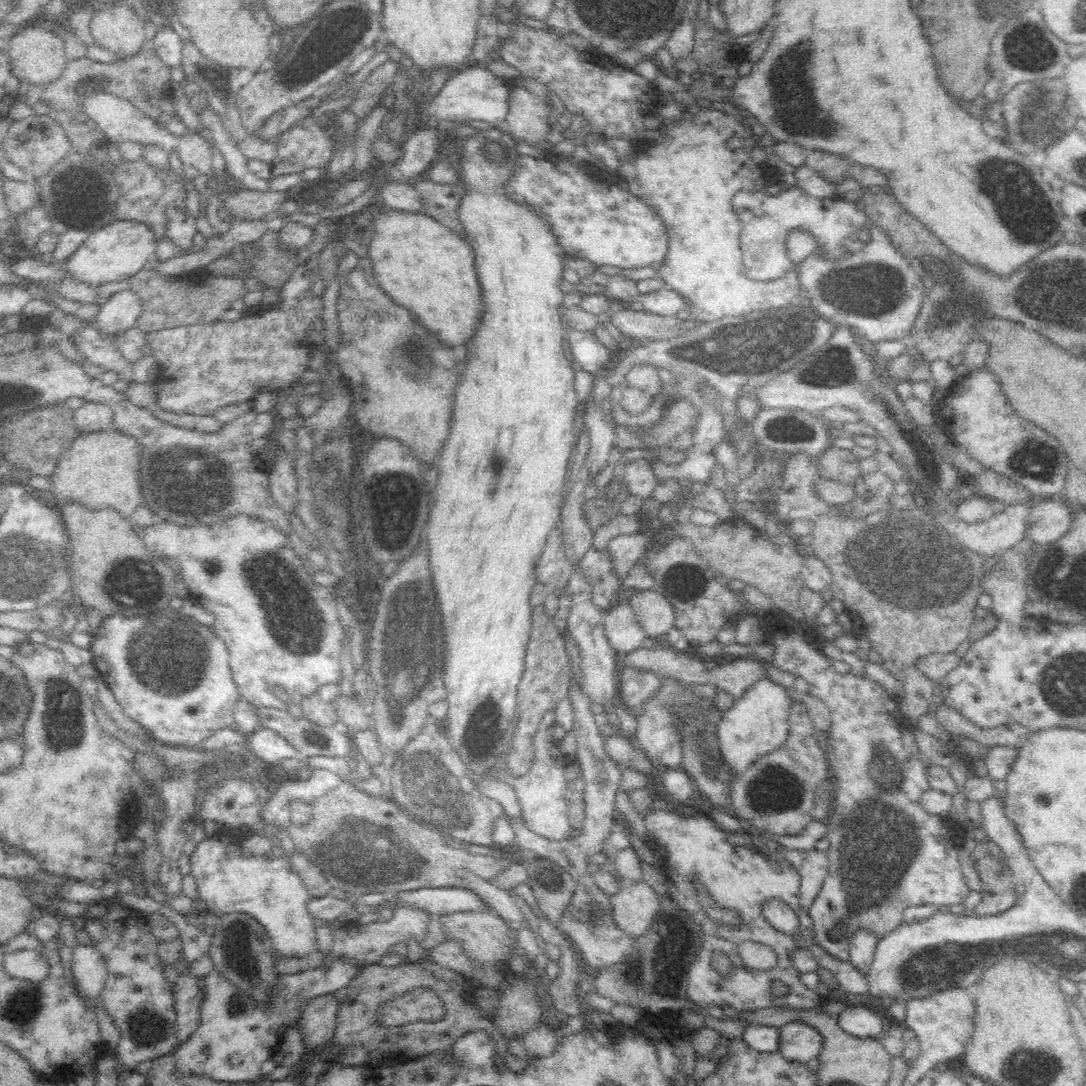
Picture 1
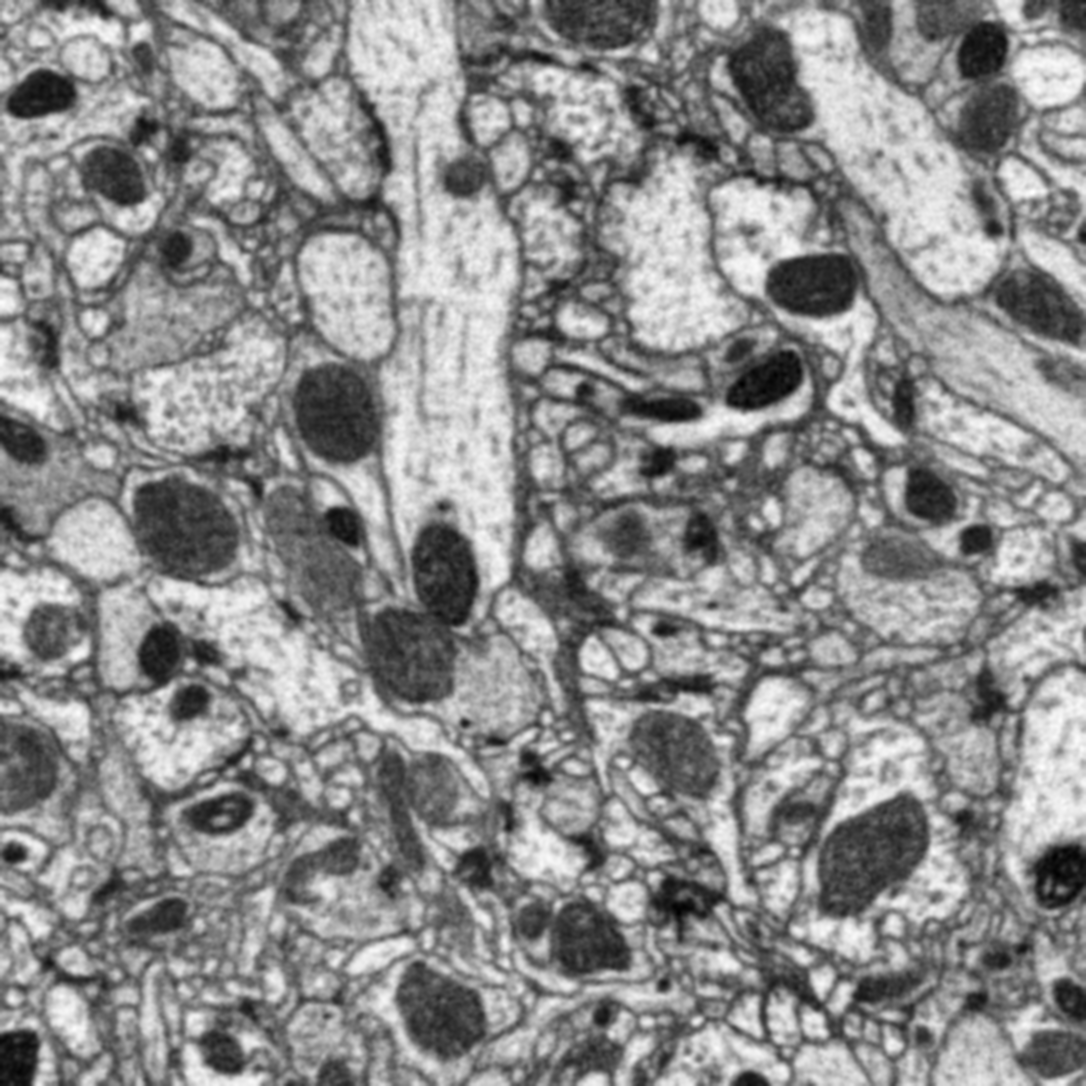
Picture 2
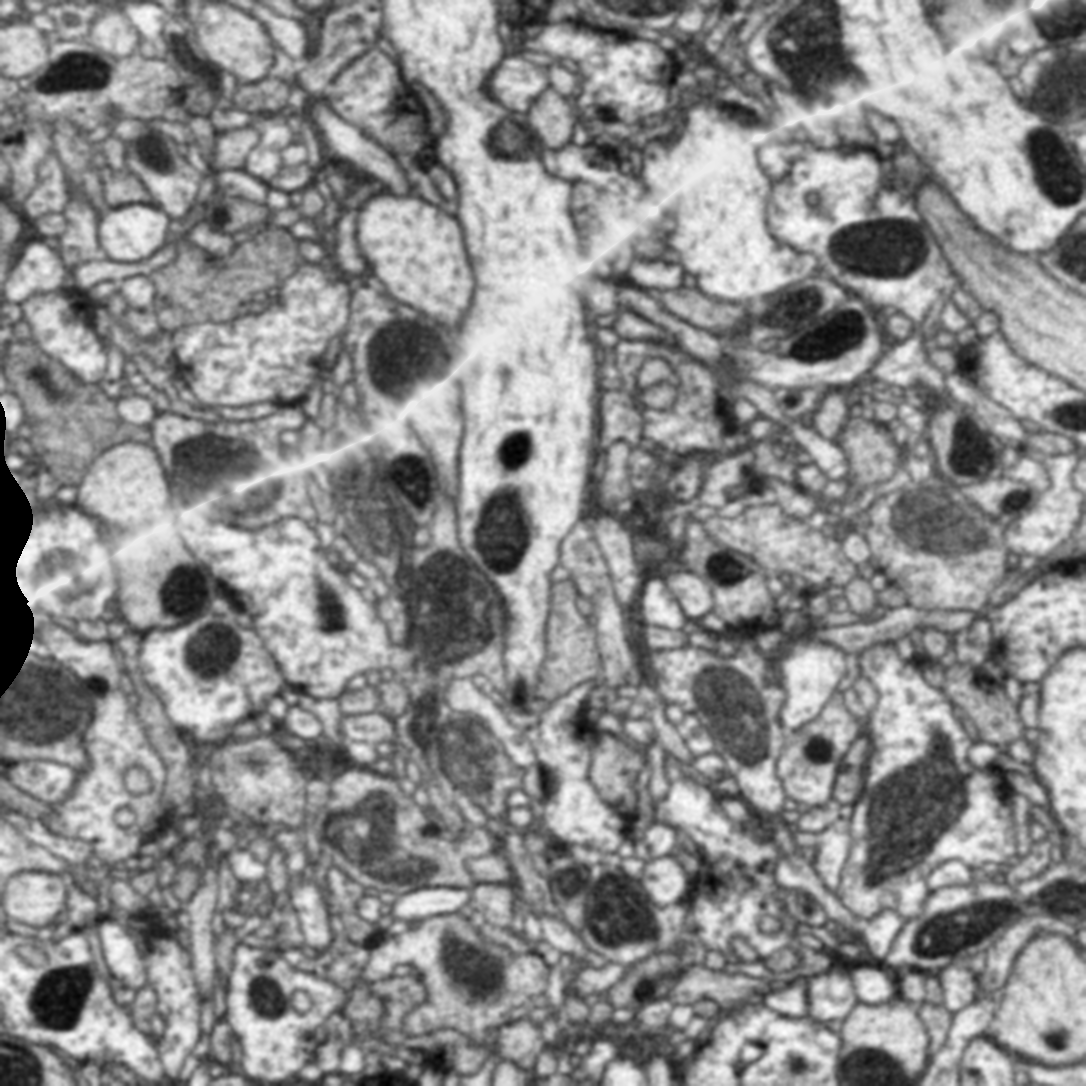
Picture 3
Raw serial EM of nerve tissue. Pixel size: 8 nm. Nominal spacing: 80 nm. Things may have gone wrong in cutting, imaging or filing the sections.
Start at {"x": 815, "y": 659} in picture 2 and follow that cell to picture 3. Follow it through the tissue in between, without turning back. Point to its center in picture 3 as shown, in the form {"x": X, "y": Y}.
{"x": 863, "y": 600}

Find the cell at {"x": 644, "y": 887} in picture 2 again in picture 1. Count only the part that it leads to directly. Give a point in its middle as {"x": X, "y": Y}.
{"x": 633, "y": 910}

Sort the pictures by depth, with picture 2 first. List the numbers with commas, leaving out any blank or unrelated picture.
2, 3, 1

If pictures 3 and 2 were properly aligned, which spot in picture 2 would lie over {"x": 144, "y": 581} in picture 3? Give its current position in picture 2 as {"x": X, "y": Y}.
{"x": 118, "y": 639}

